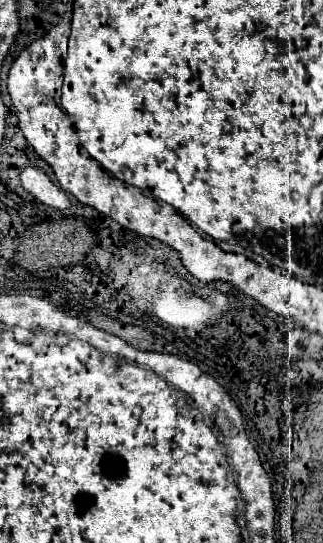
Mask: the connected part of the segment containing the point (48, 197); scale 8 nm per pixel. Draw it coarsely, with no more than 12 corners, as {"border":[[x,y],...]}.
{"border":[[23,168],[21,184],[37,200],[57,210],[71,206],[39,168]]}

